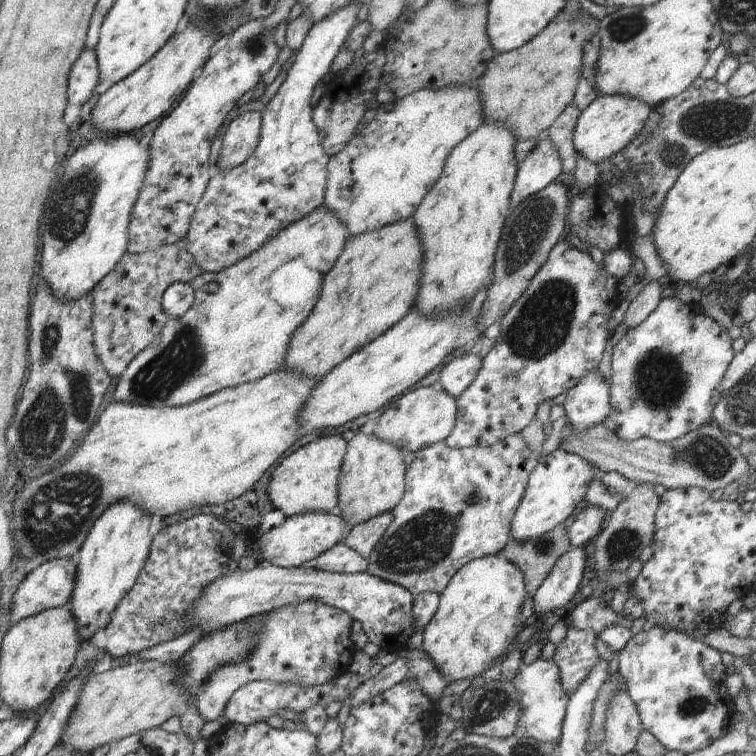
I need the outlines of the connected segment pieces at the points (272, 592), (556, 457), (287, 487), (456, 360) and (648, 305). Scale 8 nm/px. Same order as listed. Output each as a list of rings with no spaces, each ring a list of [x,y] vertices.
[[[259,563],[249,571],[239,569],[237,572],[228,572],[211,582],[187,613],[187,630],[200,627],[202,635],[205,635],[254,615],[264,615],[284,605],[295,605],[307,600],[346,611],[353,620],[362,624],[369,642],[374,642],[381,650],[397,652],[420,649],[422,646],[423,629],[413,621],[413,594],[403,586],[382,580],[367,571],[333,573],[312,567],[282,568],[264,563]]]
[[[556,449],[549,455],[539,458],[538,464],[530,473],[526,492],[516,509],[515,518],[511,520],[509,538],[517,541],[537,539],[562,525],[568,516],[574,514],[576,506],[585,499],[589,482],[599,478],[600,470],[581,456]]]
[[[340,435],[316,439],[282,459],[272,473],[270,500],[287,518],[307,512],[339,515],[338,485],[347,442]]]
[[[469,353],[454,357],[442,368],[437,387],[444,389],[450,396],[457,399],[475,379],[481,362],[482,359],[478,355]]]
[[[647,280],[645,282],[645,287],[629,304],[625,312],[623,322],[628,328],[636,328],[652,314],[653,310],[656,310],[662,300],[660,296],[662,296],[664,286],[665,281],[661,280]]]

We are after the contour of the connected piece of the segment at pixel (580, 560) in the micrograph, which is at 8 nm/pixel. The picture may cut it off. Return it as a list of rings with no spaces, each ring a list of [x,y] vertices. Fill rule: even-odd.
[[[572,546],[556,561],[546,580],[535,590],[532,620],[559,610],[576,596],[576,592],[580,591],[587,555],[584,554],[584,548]]]

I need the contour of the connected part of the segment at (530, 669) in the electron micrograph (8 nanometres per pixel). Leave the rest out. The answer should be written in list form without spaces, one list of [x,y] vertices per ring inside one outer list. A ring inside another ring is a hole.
[[[538,658],[530,665],[522,663],[517,677],[511,680],[517,690],[521,709],[521,719],[517,734],[528,736],[539,741],[558,744],[563,729],[563,720],[567,711],[569,696],[564,692],[560,682],[558,665],[551,660]]]

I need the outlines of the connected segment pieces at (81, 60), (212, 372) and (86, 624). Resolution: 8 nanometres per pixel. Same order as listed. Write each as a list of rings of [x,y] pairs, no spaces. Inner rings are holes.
[[[84,48],[72,65],[68,79],[68,100],[81,106],[92,96],[99,82],[99,70],[94,51]]]
[[[322,204],[238,263],[217,273],[198,275],[189,282],[195,296],[190,310],[180,318],[169,318],[153,344],[132,359],[114,388],[113,402],[143,407],[183,407],[222,389],[256,382],[278,371],[292,333],[308,318],[320,296],[318,274],[326,274],[334,266],[349,237],[346,225]]]
[[[118,501],[108,507],[92,525],[75,561],[75,587],[68,602],[82,641],[89,640],[108,626],[124,595],[136,584],[144,568],[153,541],[150,535],[151,516],[130,501]]]

